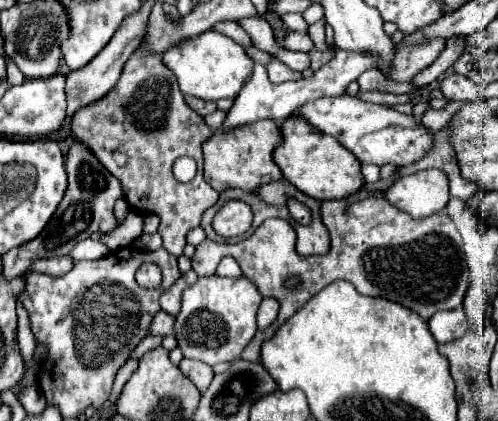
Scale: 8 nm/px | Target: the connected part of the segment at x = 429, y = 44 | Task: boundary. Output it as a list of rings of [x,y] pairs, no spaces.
[[[426,41],[424,45],[400,45],[396,57],[392,61],[392,79],[396,81],[410,81],[418,71],[428,67],[440,51],[444,49],[446,41]]]

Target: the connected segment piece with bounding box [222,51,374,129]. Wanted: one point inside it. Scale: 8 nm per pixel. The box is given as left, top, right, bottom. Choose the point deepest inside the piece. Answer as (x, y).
(261, 99)

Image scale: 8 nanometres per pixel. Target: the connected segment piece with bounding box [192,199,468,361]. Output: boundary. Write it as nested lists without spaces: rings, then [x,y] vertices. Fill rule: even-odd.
[[[386,199],[358,201],[354,205],[348,205],[346,201],[324,201],[322,221],[330,235],[330,251],[324,255],[304,257],[296,253],[296,233],[284,219],[264,221],[252,237],[236,245],[202,241],[196,247],[192,269],[200,277],[210,277],[216,271],[218,261],[224,255],[232,255],[240,263],[244,277],[256,283],[260,295],[274,297],[280,303],[276,321],[266,331],[258,331],[254,335],[254,341],[244,349],[242,359],[258,361],[262,343],[272,339],[278,327],[300,311],[314,295],[340,279],[350,281],[360,295],[400,303],[418,313],[424,321],[428,321],[436,311],[462,307],[468,289],[468,267],[464,265],[460,249],[460,233],[448,215],[436,213],[416,221],[408,213],[392,207]],[[290,277],[296,277],[300,285],[286,287],[286,279]]]

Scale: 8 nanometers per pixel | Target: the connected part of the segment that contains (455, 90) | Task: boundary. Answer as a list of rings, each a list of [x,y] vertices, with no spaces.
[[[450,75],[442,81],[440,85],[440,91],[444,93],[446,99],[460,99],[460,101],[476,101],[478,95],[480,95],[480,87],[470,81],[466,75]]]

